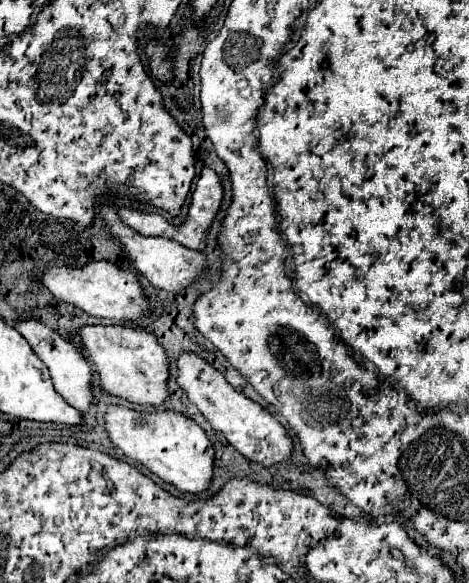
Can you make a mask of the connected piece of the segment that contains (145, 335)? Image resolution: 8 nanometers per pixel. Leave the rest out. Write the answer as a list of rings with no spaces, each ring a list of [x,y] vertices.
[[[121,324],[111,326],[81,326],[77,330],[87,358],[93,362],[103,390],[127,398],[137,404],[161,404],[167,398],[167,354],[157,344],[157,338],[145,328],[129,328]]]

